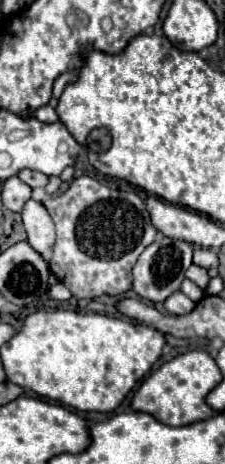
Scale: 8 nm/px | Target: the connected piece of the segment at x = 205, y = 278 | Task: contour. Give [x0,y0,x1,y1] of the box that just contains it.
[185,264,209,288]

